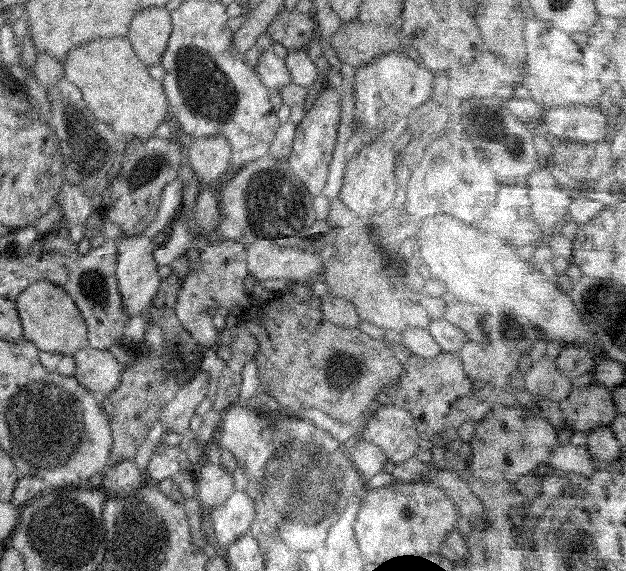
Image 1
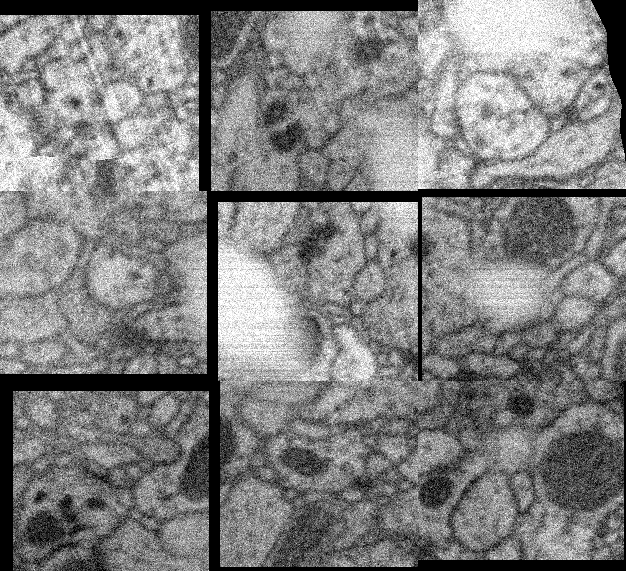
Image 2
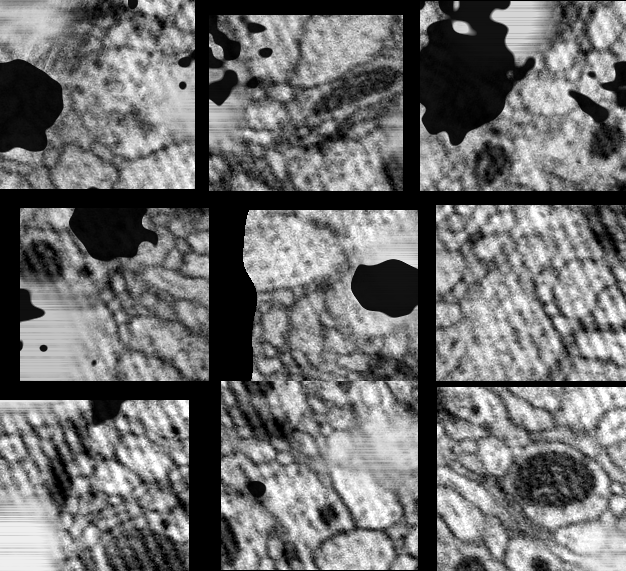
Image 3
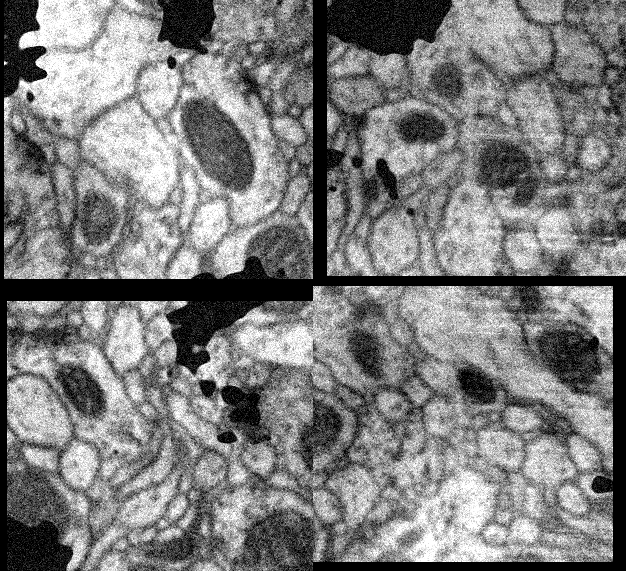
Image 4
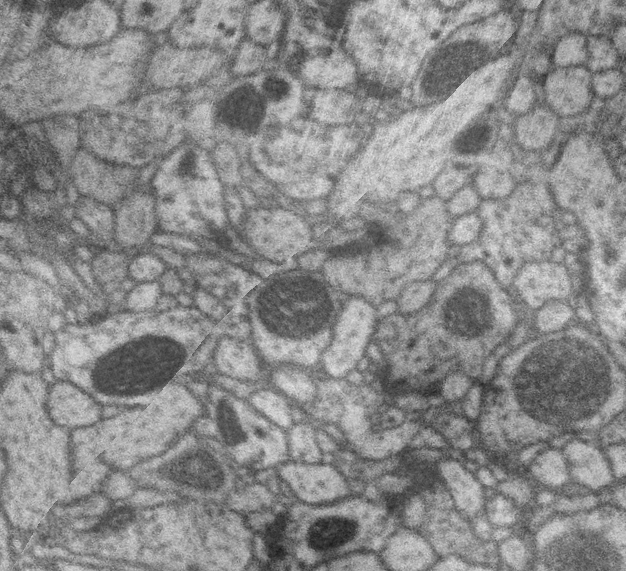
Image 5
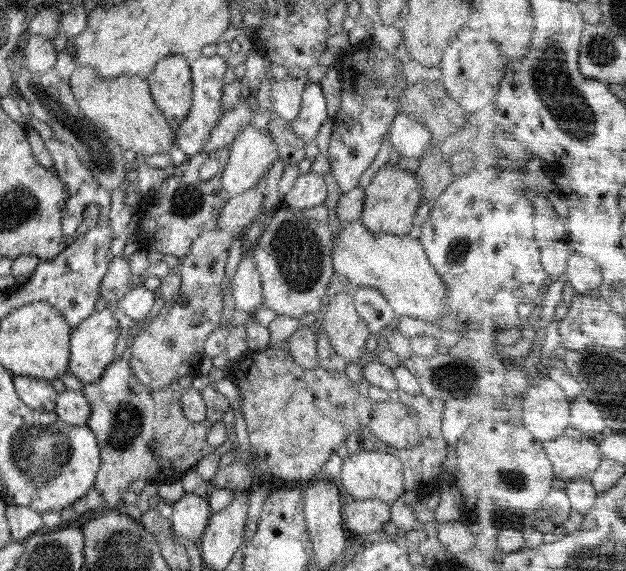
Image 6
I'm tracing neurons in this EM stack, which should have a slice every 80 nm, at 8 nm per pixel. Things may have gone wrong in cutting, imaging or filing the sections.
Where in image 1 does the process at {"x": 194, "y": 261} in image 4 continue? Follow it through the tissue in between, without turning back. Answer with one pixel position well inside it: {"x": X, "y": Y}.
{"x": 171, "y": 197}

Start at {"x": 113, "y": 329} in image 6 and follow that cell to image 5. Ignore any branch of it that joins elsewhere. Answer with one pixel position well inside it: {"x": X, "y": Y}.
{"x": 317, "y": 484}

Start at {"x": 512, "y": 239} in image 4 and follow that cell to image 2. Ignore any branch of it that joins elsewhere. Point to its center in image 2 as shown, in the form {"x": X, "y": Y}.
{"x": 132, "y": 130}

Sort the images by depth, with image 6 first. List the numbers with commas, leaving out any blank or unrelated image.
6, 3, 2, 1, 5, 4

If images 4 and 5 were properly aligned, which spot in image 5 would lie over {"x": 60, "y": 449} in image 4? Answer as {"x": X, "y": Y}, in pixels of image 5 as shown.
{"x": 391, "y": 569}

